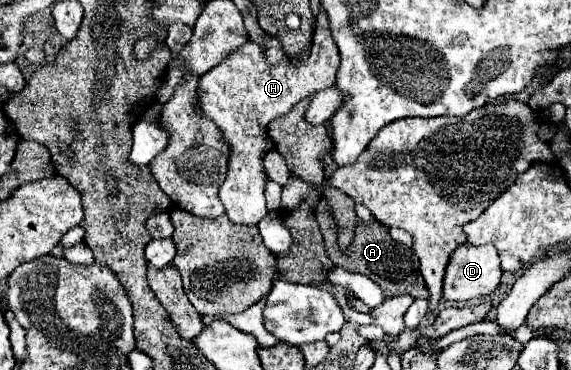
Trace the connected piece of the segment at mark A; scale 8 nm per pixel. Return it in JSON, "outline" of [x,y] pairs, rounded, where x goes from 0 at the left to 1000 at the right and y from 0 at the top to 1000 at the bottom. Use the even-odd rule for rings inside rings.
{"outline":[[[564,530],[553,557],[553,595],[557,595],[560,627],[567,638],[567,665],[571,665],[574,697],[585,708],[585,719],[595,719],[609,735],[630,735],[630,741],[644,746],[669,778],[676,811],[690,805],[690,800],[704,800],[704,795],[715,795],[722,805],[743,805],[743,811],[753,805],[753,795],[746,784],[746,762],[736,741],[736,708],[725,692],[722,670],[711,670],[711,665],[690,654],[683,643],[680,616],[673,616],[658,589],[644,605],[627,595],[627,611],[623,611],[623,627],[620,627],[620,643],[616,643],[616,659],[609,665],[609,676],[595,676],[595,665],[592,665],[592,616],[588,616],[585,578],[578,578],[578,568],[574,568],[571,530]]]}

